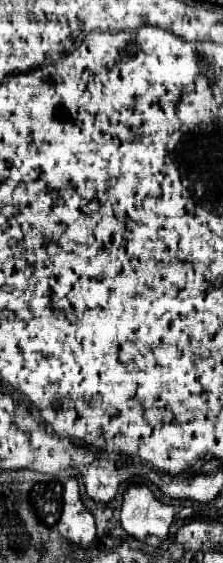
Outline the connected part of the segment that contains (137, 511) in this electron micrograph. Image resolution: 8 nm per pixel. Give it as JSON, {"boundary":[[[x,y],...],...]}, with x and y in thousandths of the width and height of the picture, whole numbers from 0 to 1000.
{"boundary":[[[619,858],[556,872],[538,929],[601,957],[709,972],[753,954],[780,911],[780,897],[709,890],[691,876],[673,876],[664,861]]]}

